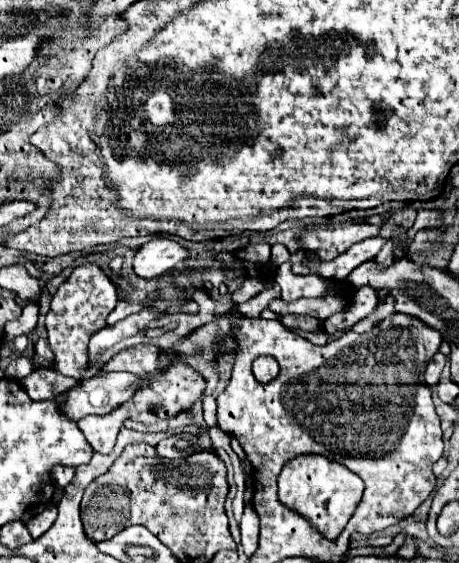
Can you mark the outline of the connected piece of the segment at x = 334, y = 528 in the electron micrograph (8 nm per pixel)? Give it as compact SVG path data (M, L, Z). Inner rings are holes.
M309 454L285 464L279 476L277 496L285 508L291 508L305 520L311 520L319 534L327 536L327 540L335 540L359 505L359 498L363 496L363 480L331 458Z

